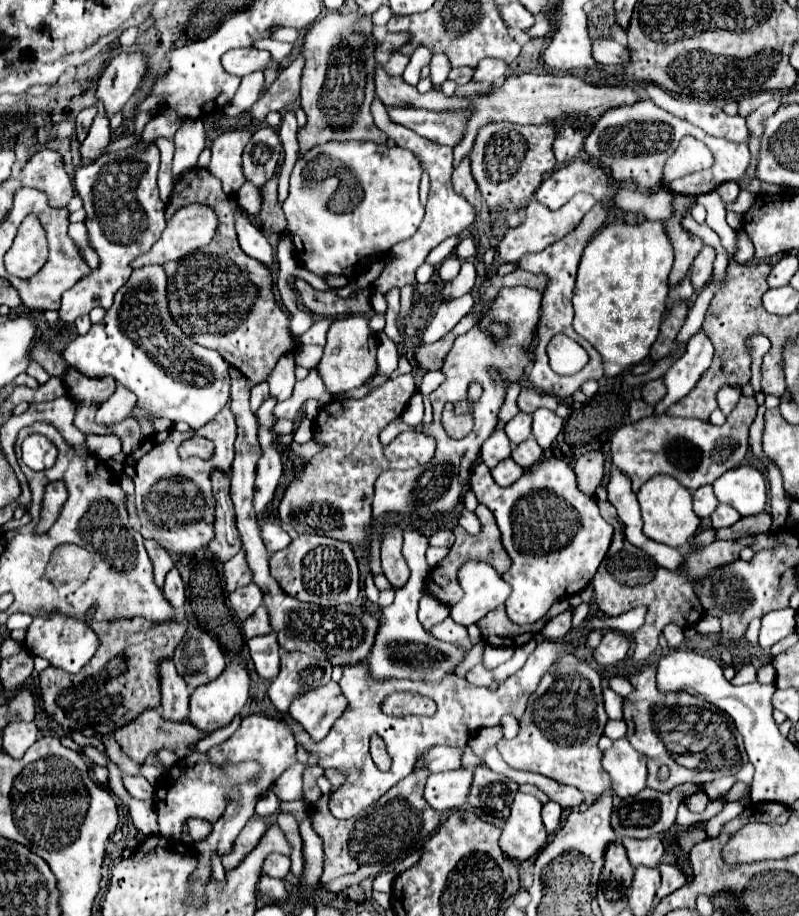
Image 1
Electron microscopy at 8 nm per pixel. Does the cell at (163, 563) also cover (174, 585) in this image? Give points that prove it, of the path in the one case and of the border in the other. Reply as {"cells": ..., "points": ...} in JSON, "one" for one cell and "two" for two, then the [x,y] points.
{"cells":"two","points":[[162,588],[168,571],[170,571],[170,569],[173,569],[176,566]]}

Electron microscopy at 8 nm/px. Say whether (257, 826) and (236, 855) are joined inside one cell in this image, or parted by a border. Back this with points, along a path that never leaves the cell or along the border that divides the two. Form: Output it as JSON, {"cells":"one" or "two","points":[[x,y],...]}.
{"cells":"one","points":[[243,850]]}

